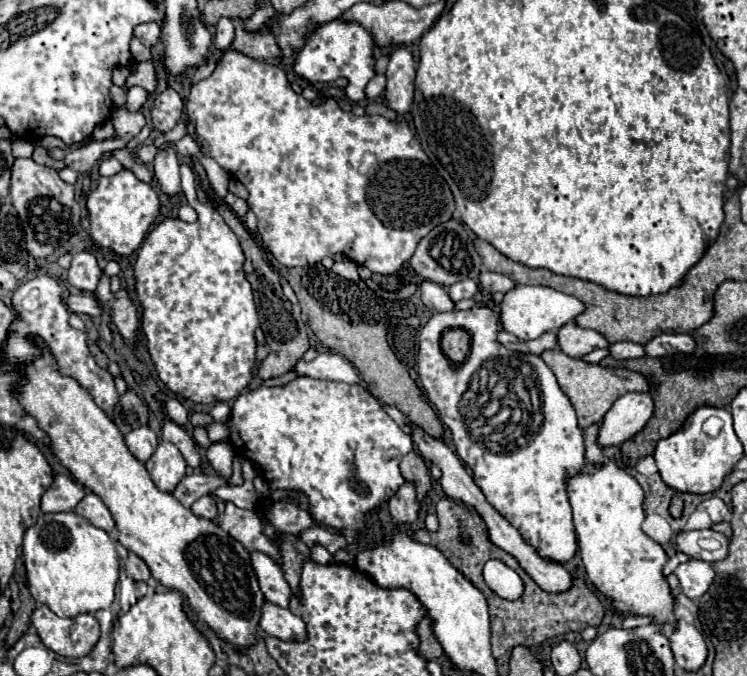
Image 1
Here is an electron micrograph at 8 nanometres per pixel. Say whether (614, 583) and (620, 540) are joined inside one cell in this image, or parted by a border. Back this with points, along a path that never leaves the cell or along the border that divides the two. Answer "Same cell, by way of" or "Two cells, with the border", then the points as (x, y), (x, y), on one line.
Same cell, by way of (620, 562)

